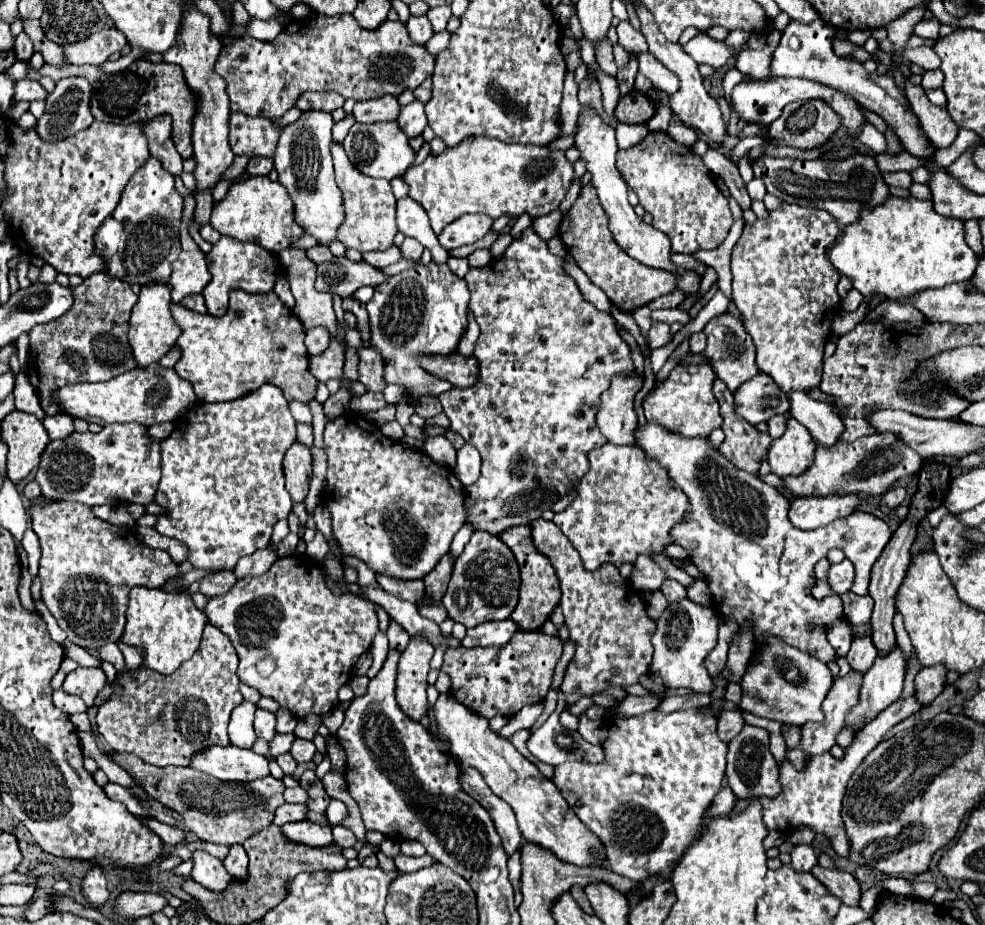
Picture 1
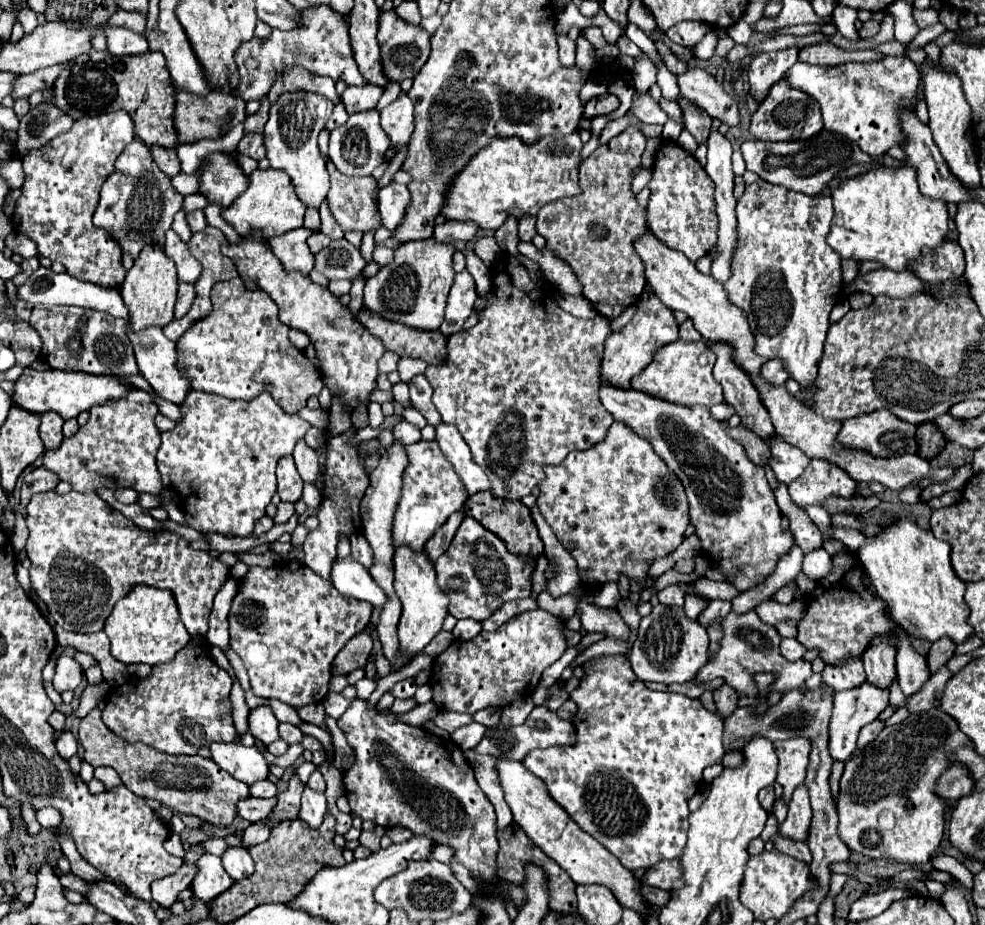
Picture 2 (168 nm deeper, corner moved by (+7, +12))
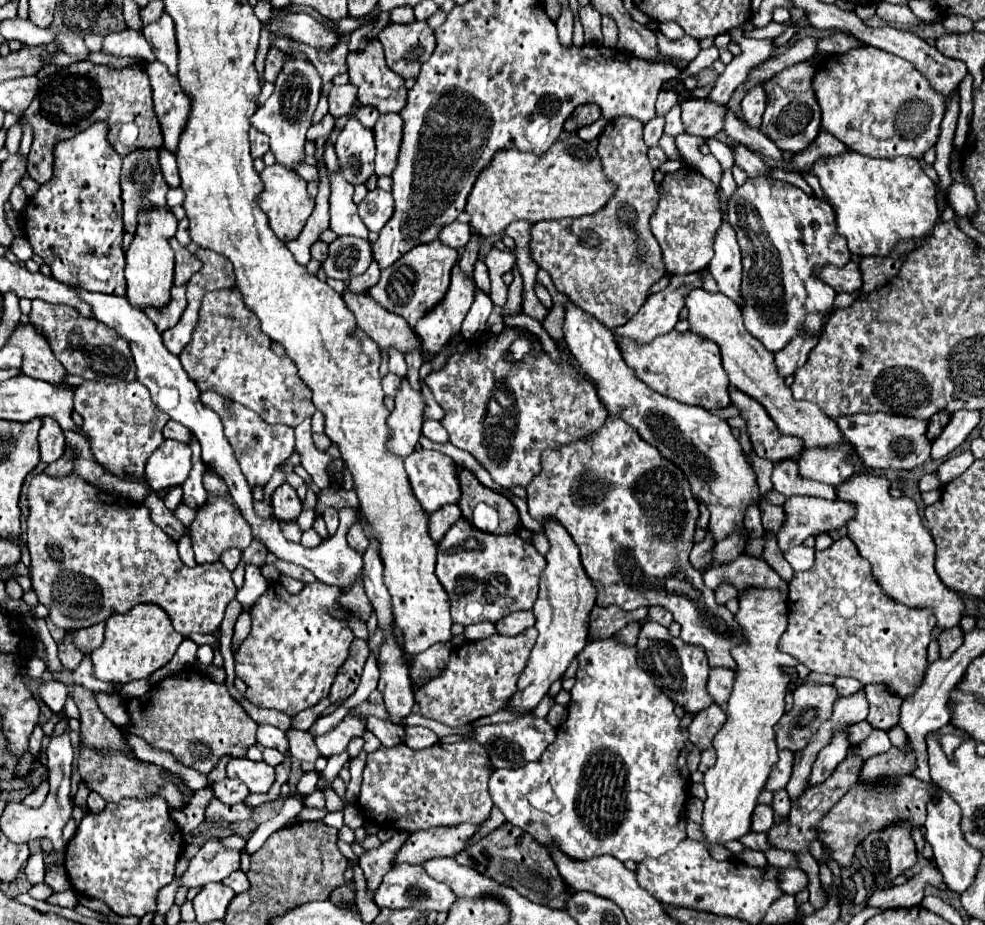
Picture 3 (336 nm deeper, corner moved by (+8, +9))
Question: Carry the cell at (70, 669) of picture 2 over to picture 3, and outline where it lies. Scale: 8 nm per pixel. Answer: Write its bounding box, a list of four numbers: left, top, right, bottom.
[38,680,68,712]

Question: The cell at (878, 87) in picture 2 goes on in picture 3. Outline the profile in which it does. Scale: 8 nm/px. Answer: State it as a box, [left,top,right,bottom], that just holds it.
[814,46,946,158]

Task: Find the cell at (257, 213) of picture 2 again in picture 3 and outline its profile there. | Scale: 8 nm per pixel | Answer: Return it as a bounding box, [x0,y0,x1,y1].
[260,166,314,240]

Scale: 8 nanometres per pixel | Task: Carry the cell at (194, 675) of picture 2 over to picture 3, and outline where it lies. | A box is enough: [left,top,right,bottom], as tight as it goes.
[126,670,258,774]

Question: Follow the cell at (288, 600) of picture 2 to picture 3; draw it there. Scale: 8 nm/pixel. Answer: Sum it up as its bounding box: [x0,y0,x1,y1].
[236,580,354,718]

